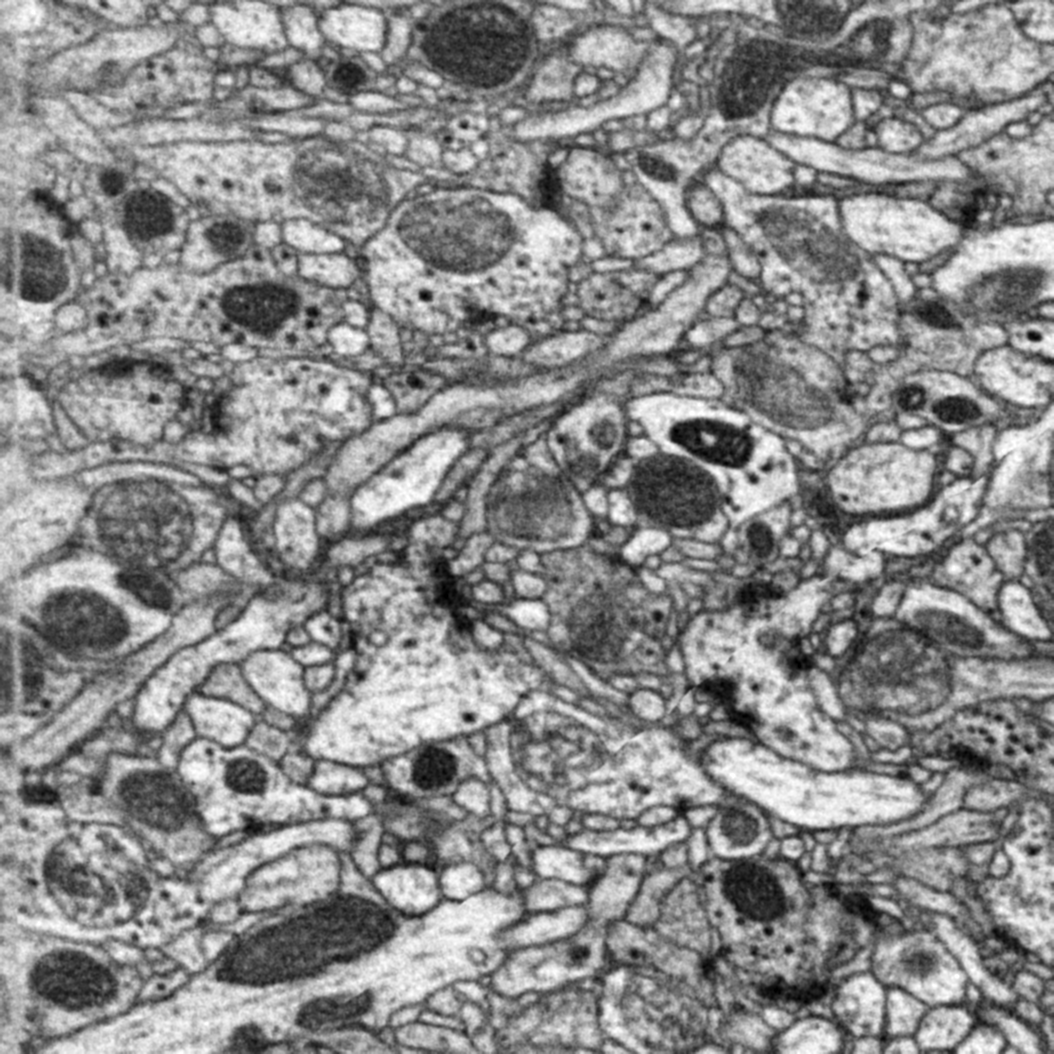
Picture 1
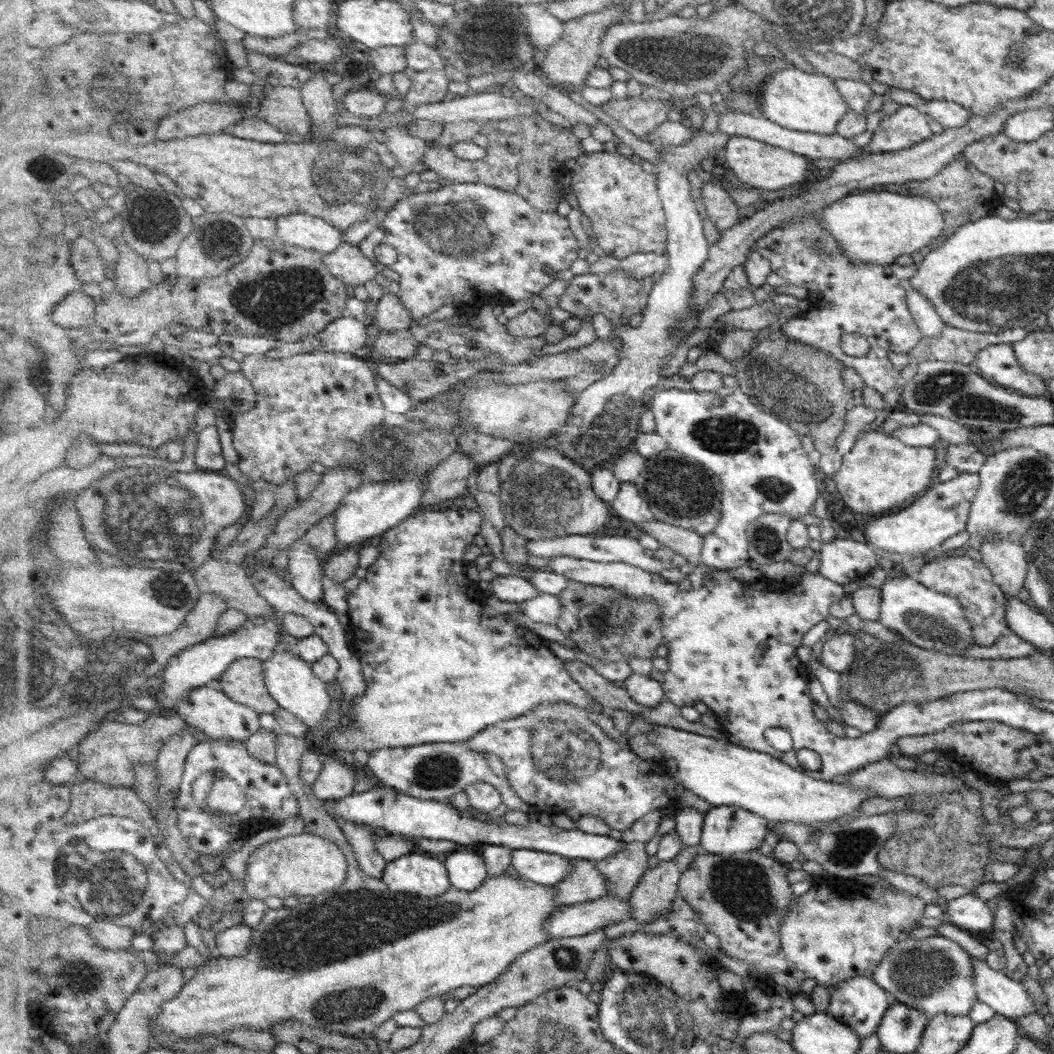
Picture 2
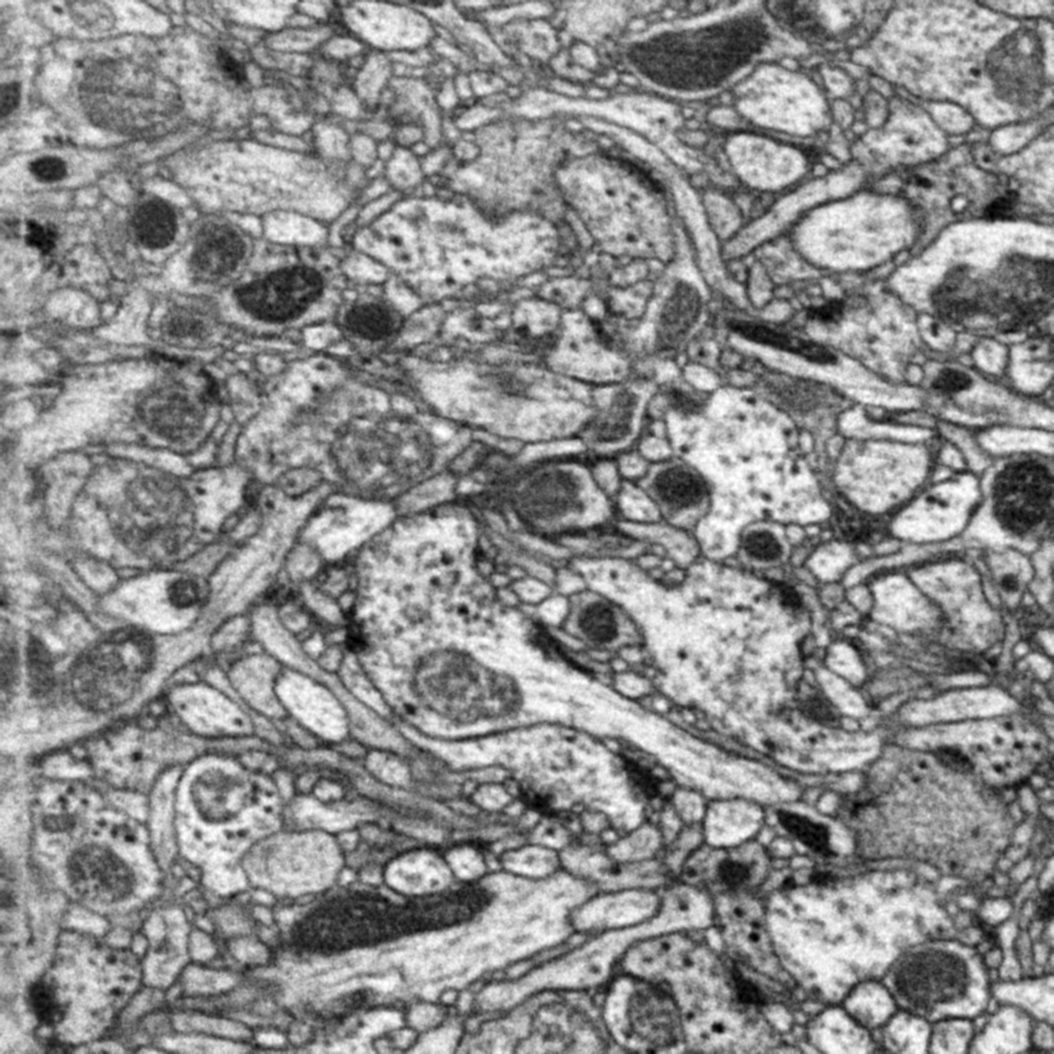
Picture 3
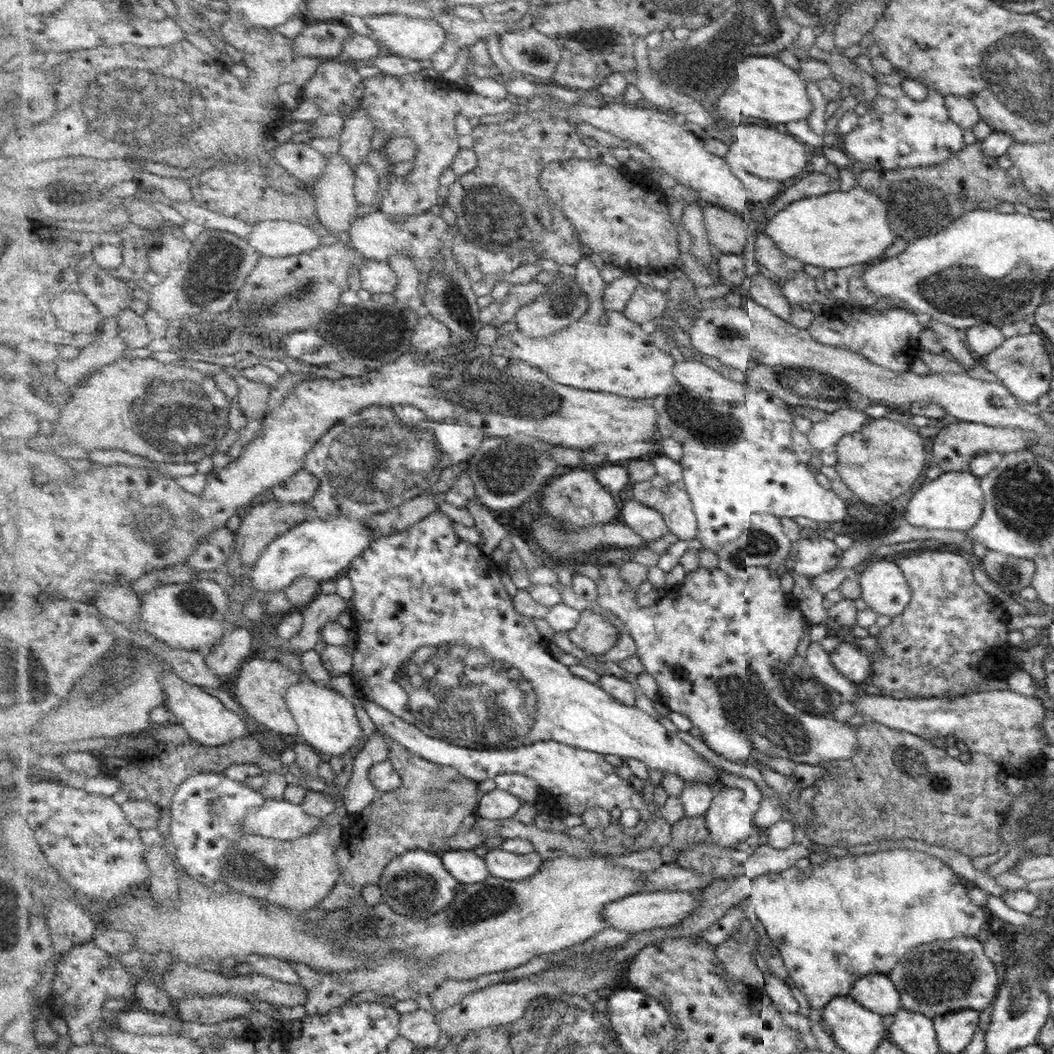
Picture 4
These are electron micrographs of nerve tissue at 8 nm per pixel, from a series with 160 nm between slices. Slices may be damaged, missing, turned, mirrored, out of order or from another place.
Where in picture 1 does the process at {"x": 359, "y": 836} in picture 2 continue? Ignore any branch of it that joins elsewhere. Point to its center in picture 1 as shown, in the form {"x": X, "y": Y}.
{"x": 373, "y": 830}

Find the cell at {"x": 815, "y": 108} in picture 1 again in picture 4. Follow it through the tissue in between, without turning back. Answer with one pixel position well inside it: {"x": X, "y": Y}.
{"x": 764, "y": 88}

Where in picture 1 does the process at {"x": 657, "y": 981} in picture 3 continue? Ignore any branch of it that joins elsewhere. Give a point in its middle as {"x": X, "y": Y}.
{"x": 630, "y": 945}

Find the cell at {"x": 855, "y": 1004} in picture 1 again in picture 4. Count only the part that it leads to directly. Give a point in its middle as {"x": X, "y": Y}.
{"x": 877, "y": 992}

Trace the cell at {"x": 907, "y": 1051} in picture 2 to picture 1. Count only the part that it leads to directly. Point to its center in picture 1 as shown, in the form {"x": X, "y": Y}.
{"x": 905, "y": 1012}

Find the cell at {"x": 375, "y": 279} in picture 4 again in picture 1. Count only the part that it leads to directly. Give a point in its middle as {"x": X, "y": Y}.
{"x": 339, "y": 271}

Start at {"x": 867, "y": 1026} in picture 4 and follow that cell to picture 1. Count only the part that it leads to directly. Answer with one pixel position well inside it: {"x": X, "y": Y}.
{"x": 814, "y": 1039}

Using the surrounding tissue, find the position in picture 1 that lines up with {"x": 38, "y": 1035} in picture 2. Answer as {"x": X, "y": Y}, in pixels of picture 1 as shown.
{"x": 32, "y": 1040}

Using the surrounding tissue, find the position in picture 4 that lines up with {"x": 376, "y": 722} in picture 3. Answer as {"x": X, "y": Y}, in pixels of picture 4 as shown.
{"x": 376, "y": 730}

